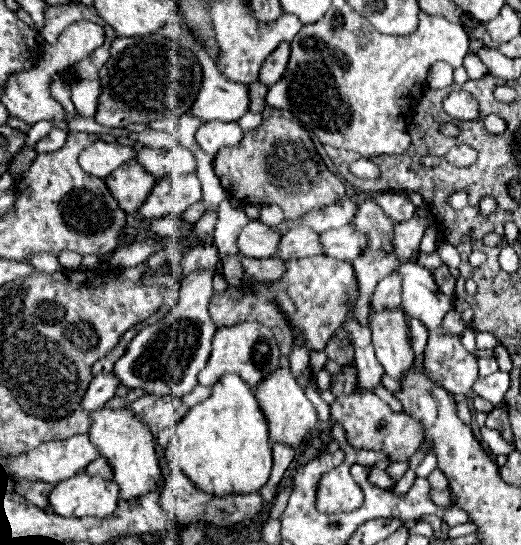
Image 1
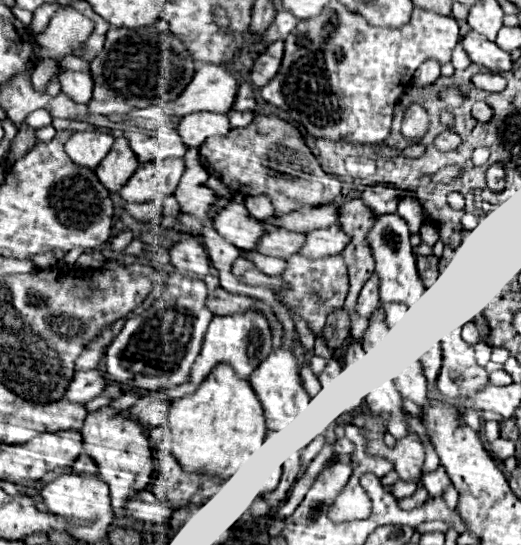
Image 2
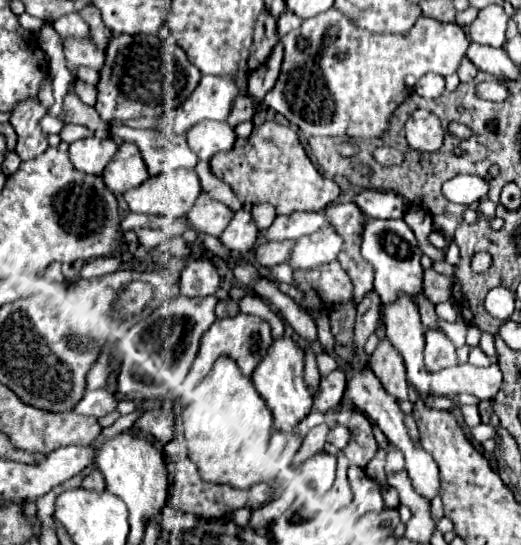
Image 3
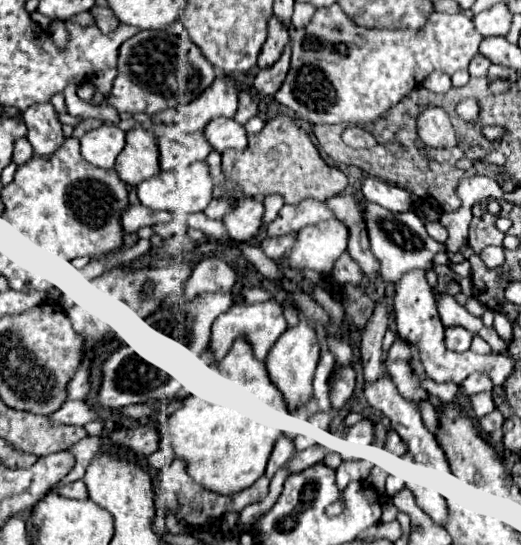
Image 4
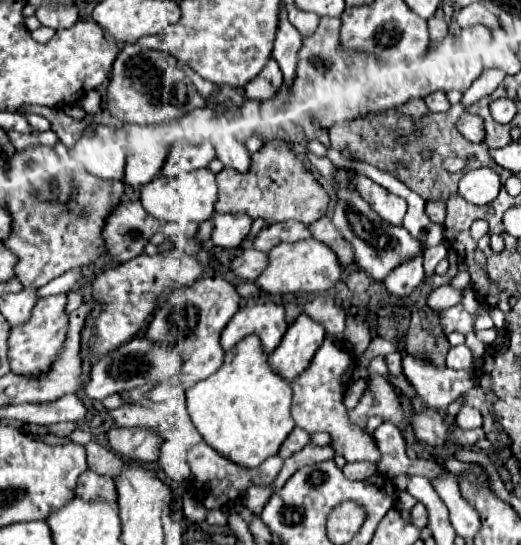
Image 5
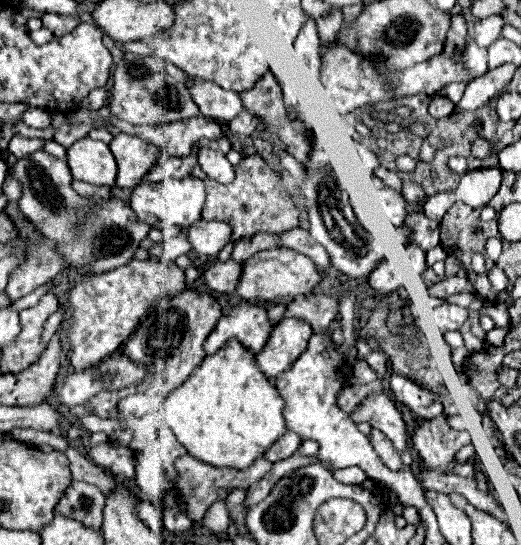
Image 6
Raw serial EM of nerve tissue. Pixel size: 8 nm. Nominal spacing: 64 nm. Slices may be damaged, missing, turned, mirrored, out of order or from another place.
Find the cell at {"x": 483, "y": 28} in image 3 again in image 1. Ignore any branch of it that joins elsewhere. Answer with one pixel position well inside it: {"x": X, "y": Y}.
{"x": 509, "y": 24}

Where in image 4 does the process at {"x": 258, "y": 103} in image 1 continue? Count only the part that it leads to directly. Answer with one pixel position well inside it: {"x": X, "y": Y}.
{"x": 248, "y": 106}

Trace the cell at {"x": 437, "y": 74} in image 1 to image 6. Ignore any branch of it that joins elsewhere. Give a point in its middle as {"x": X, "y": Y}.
{"x": 441, "y": 106}

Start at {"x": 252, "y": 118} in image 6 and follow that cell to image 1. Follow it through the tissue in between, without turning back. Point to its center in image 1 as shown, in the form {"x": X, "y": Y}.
{"x": 275, "y": 65}

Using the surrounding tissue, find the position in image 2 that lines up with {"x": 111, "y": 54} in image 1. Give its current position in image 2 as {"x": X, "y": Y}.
{"x": 101, "y": 45}

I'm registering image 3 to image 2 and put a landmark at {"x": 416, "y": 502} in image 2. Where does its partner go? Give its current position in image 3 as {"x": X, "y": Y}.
{"x": 400, "y": 489}

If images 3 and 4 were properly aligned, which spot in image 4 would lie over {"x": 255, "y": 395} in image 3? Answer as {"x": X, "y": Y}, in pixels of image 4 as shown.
{"x": 267, "y": 389}

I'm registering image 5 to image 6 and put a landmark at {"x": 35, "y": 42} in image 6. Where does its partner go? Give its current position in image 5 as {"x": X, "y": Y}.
{"x": 37, "y": 40}

